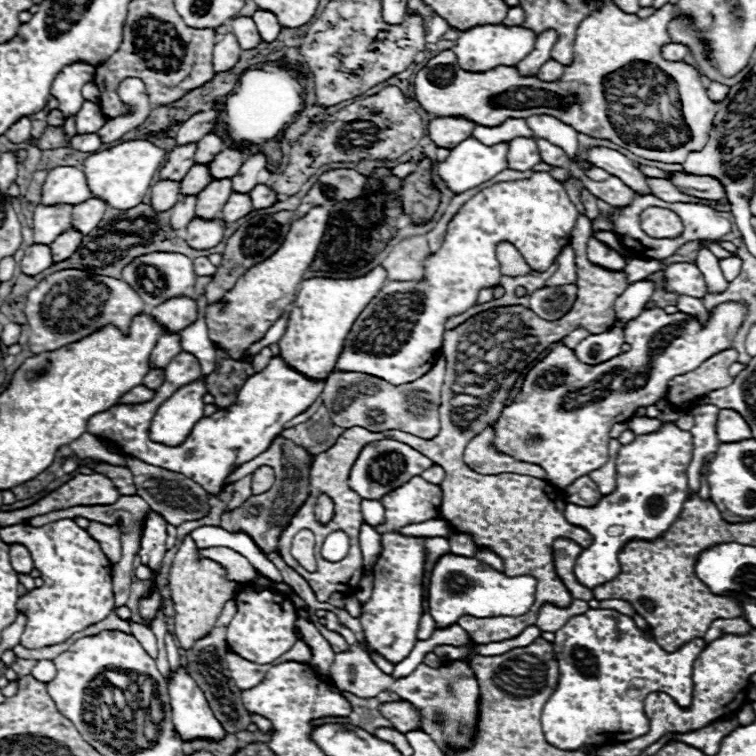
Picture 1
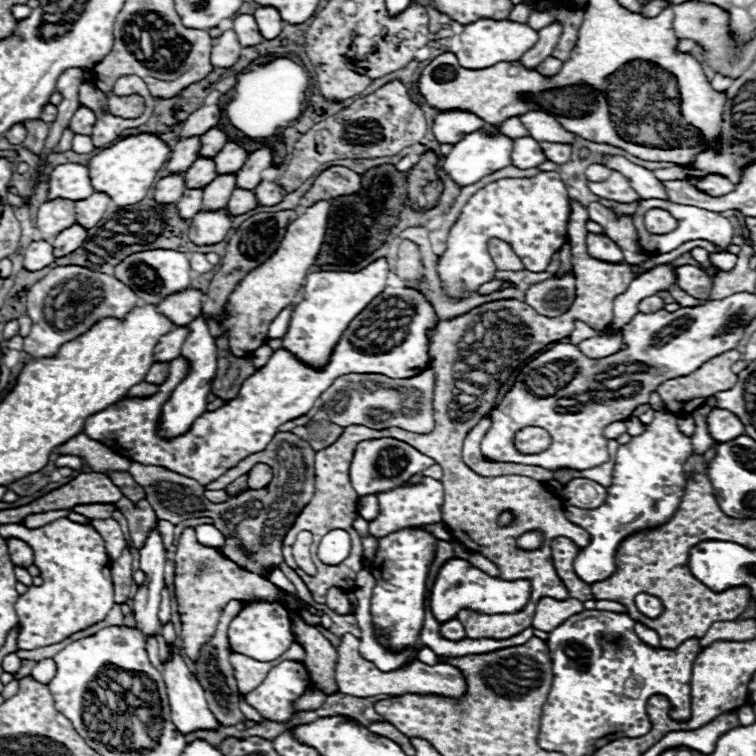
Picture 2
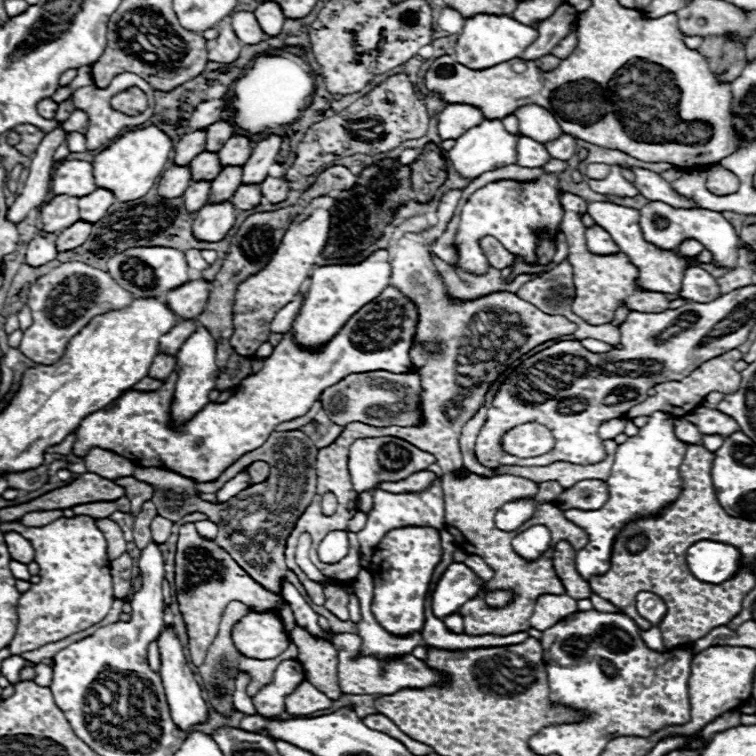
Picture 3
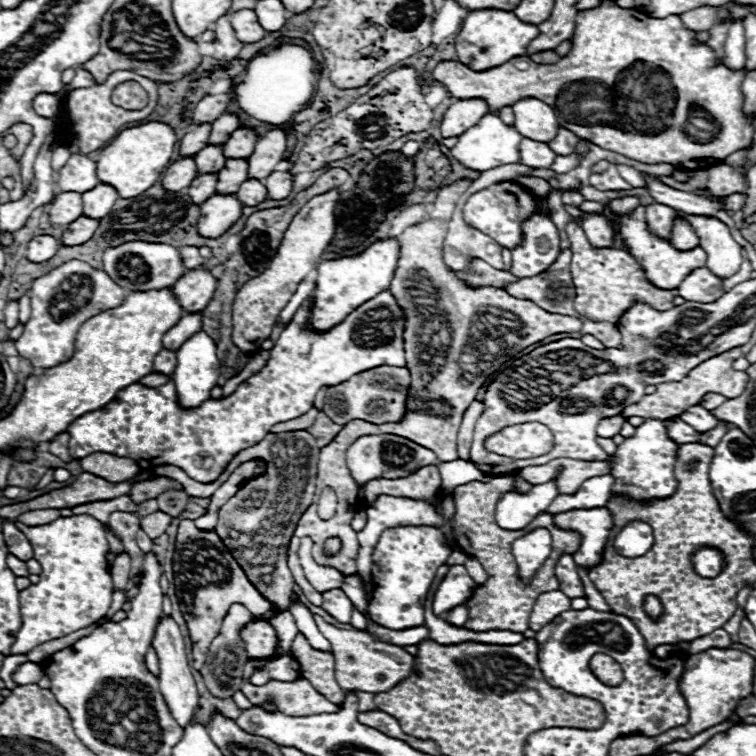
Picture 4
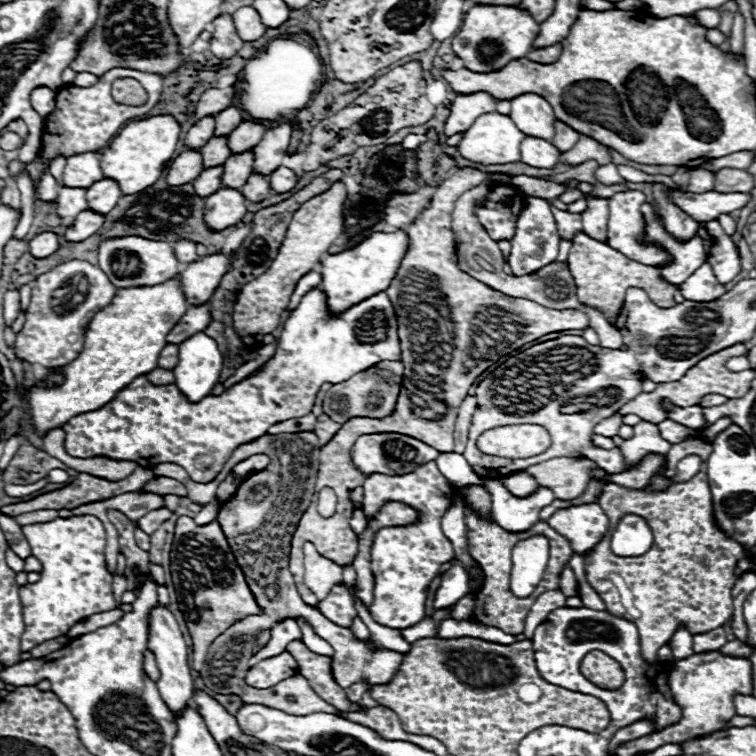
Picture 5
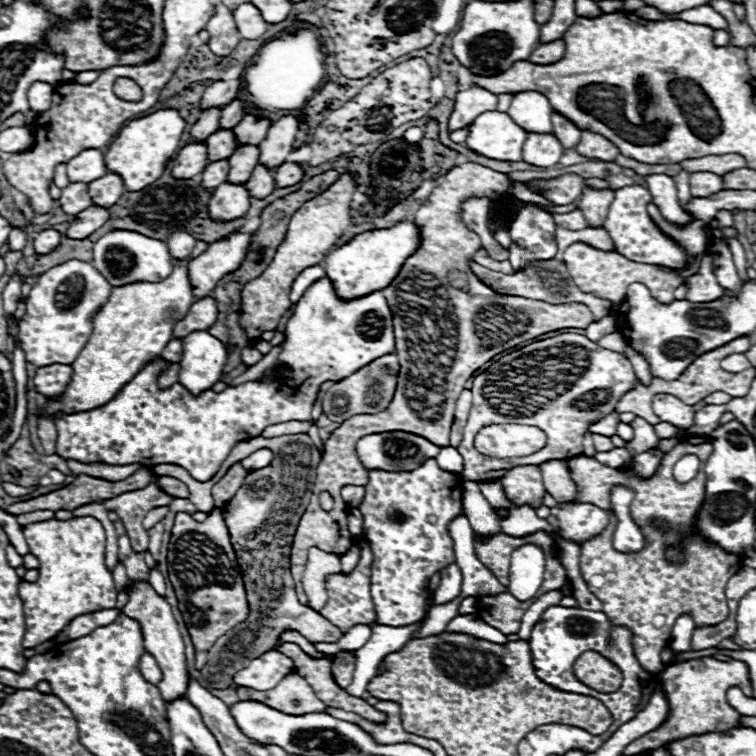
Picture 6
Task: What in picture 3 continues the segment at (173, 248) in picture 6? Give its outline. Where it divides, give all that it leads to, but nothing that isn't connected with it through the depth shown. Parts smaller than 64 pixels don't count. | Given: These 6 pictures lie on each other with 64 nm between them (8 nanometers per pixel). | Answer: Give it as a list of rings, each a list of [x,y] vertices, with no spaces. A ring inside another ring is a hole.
[[[190,248],[190,250],[184,252],[184,256],[186,256],[186,262],[188,262],[190,268],[196,268],[196,270],[204,270],[204,268],[208,268],[208,262],[200,256],[200,250]]]

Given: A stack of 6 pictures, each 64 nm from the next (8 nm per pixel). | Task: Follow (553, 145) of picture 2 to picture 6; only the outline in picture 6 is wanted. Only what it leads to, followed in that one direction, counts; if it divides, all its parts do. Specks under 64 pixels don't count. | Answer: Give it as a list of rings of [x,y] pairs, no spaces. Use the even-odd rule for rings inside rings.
[[[552,112],[552,126],[554,126],[556,138],[560,138],[560,144],[564,148],[574,148],[580,142],[582,130],[576,124],[572,124],[572,120],[568,120],[566,116]]]

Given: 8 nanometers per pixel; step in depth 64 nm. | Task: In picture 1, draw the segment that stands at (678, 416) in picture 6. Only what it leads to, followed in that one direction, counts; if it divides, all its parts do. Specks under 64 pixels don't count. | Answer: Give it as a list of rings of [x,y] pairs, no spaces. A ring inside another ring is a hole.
[[[720,410],[718,412],[716,434],[718,434],[720,442],[738,442],[738,440],[744,440],[744,438],[752,438],[750,426],[734,410]]]

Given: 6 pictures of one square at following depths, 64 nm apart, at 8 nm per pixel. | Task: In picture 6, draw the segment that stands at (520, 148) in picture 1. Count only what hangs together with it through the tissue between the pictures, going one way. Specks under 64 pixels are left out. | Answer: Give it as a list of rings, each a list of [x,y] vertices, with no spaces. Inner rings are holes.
[[[528,134],[528,140],[524,142],[524,162],[540,166],[540,168],[552,168],[558,164],[560,156],[564,154],[564,148],[560,140],[554,134]]]

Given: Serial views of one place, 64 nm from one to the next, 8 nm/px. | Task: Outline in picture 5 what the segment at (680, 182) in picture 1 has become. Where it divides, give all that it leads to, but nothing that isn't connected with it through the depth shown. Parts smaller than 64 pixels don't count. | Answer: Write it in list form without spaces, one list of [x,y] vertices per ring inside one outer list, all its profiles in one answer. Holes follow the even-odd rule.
[[[724,168],[714,174],[716,176],[716,192],[750,192],[754,188],[754,176],[746,170]]]

